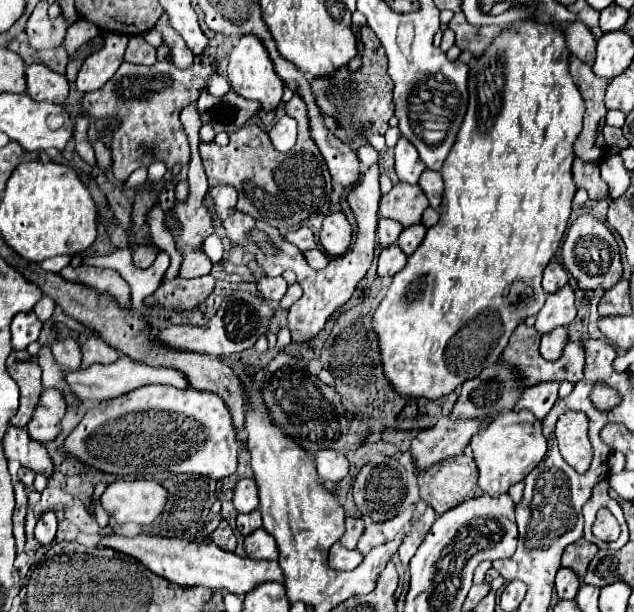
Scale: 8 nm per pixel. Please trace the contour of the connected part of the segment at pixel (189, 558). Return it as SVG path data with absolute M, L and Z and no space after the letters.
M110 534L104 536L100 546L114 548L118 552L124 552L138 562L142 562L146 568L150 568L154 574L172 580L178 586L206 586L212 590L224 590L236 596L244 596L252 588L264 582L284 582L284 574L276 560L252 560L242 558L234 552L226 552L218 548L216 544L204 544L204 542L188 542L178 538L162 538L152 534L138 534L134 538Z

